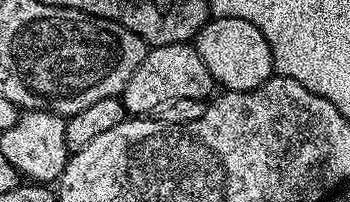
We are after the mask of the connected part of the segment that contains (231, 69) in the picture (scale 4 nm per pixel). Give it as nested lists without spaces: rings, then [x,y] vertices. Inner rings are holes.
[[[225,16],[209,19],[200,35],[196,37],[194,47],[202,62],[206,62],[206,70],[210,70],[213,81],[219,87],[221,84],[221,89],[249,92],[263,86],[274,75],[272,51],[266,38],[262,38],[262,30],[258,30],[254,22]]]

